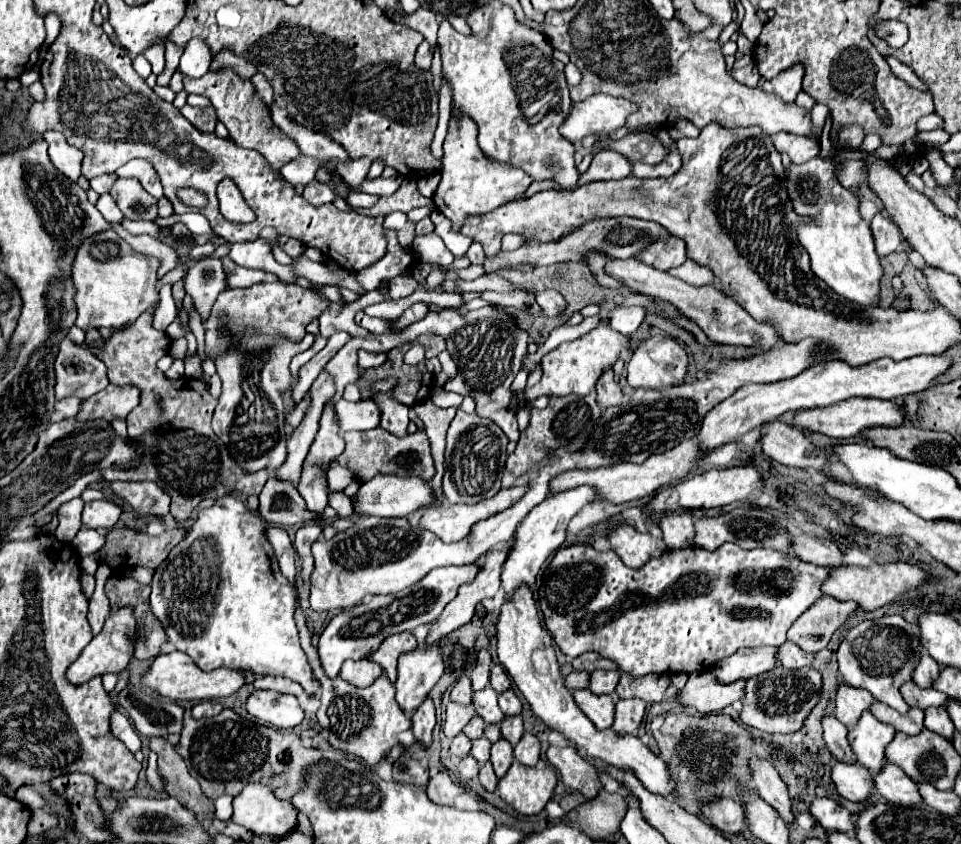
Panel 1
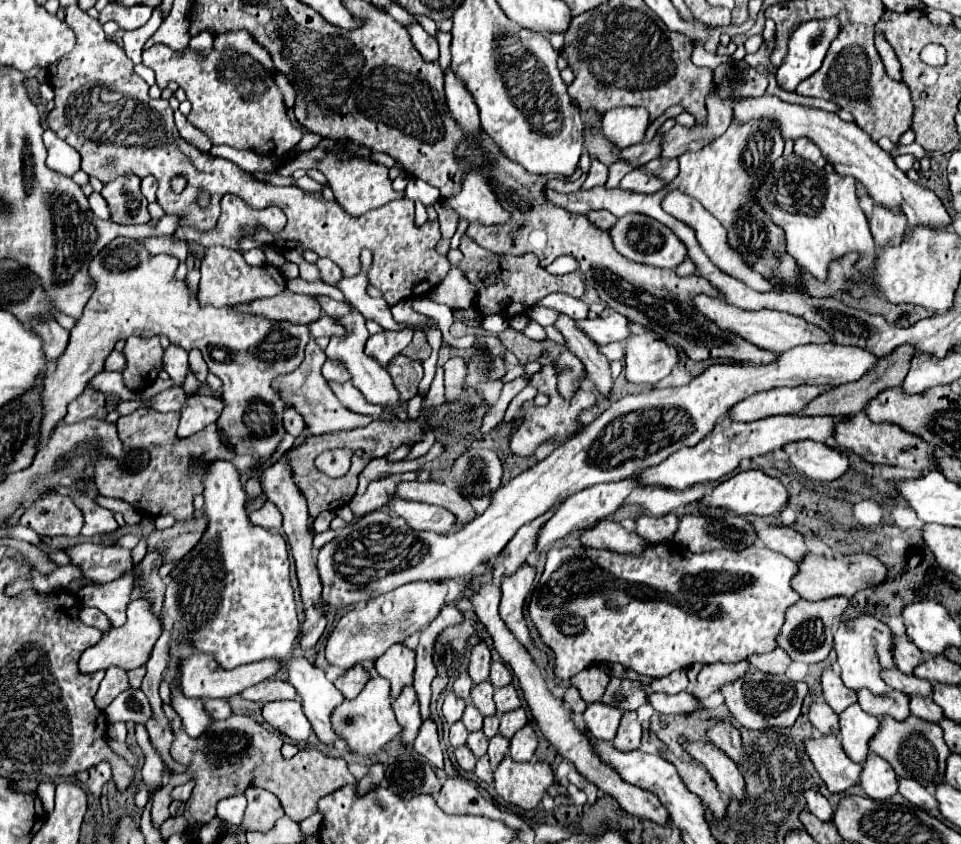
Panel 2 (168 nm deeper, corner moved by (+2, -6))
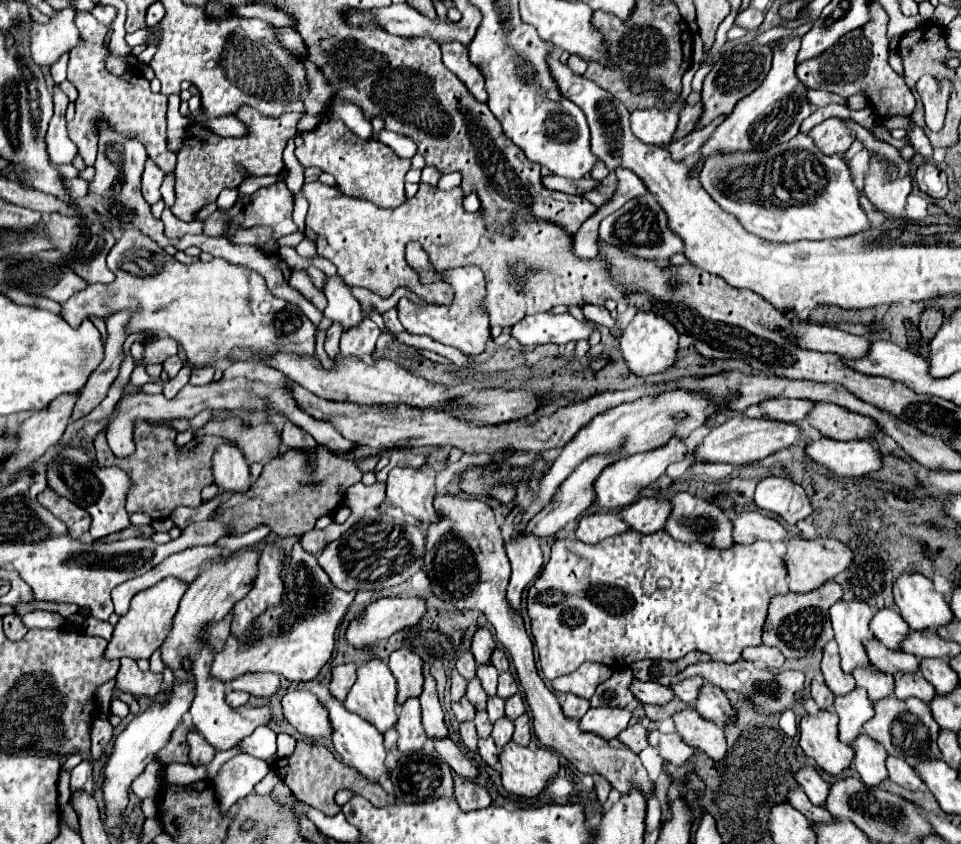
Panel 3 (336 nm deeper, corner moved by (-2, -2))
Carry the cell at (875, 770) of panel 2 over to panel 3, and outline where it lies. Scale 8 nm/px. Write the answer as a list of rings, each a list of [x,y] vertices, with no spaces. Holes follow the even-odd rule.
[[[860,735],[852,743],[856,755],[854,755],[854,767],[860,773],[860,779],[868,787],[878,787],[884,779],[888,779],[886,771],[886,757],[888,753],[880,743],[870,739],[868,735]]]

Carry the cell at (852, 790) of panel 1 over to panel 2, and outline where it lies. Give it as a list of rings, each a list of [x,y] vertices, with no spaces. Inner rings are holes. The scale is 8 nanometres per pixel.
[[[816,735],[804,741],[806,753],[832,793],[848,791],[860,777],[860,765],[844,757],[836,735]]]

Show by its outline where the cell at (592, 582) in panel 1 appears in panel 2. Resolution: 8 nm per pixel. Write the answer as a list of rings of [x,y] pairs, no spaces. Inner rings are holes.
[[[678,543],[648,545],[642,555],[622,555],[590,547],[552,547],[546,569],[530,597],[528,615],[540,641],[554,653],[556,679],[570,679],[584,667],[620,663],[646,677],[666,677],[692,663],[738,663],[754,653],[776,647],[784,611],[800,599],[790,587],[796,563],[762,545],[742,551],[714,549],[692,553]]]

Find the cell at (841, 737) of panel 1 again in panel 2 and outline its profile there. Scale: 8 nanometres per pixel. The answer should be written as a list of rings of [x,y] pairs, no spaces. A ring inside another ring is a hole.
[[[812,703],[810,711],[808,711],[810,723],[822,733],[828,735],[828,731],[832,731],[834,735],[838,735],[838,715],[834,713],[834,709],[828,703]]]

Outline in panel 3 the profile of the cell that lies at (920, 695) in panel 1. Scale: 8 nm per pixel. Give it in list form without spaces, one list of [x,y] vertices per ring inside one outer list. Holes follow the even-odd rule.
[[[872,639],[864,645],[866,645],[866,653],[870,657],[870,663],[882,673],[894,675],[896,671],[904,671],[904,673],[920,671],[920,659],[916,659],[914,655],[908,655],[904,651],[890,651],[876,639]]]

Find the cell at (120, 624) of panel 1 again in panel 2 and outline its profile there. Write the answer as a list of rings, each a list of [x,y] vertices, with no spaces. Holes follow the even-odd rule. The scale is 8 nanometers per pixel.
[[[132,599],[128,603],[128,621],[118,627],[118,629],[110,629],[102,635],[102,639],[92,645],[90,649],[86,649],[80,657],[80,671],[84,673],[94,673],[100,669],[106,669],[110,665],[118,665],[122,669],[136,669],[146,665],[146,661],[150,659],[152,647],[156,643],[156,639],[160,637],[162,631],[162,621],[152,613],[152,603],[148,599]]]

